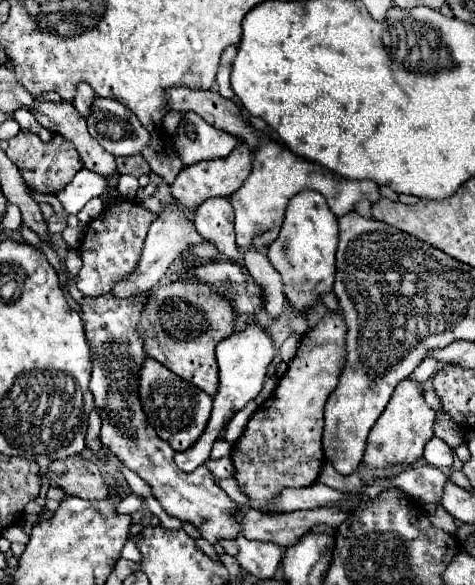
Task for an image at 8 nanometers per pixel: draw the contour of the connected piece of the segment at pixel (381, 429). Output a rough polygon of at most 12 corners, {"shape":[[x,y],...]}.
{"shape":[[404,378],[370,430],[364,464],[410,464],[434,436],[424,386]]}

